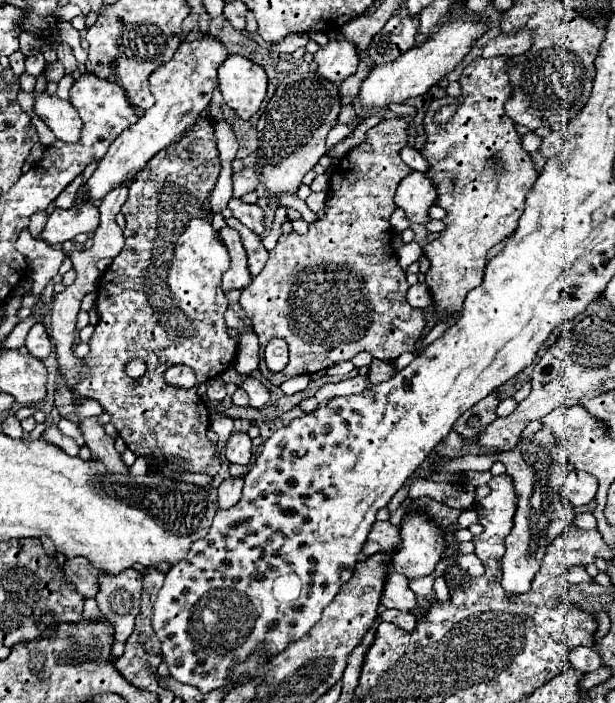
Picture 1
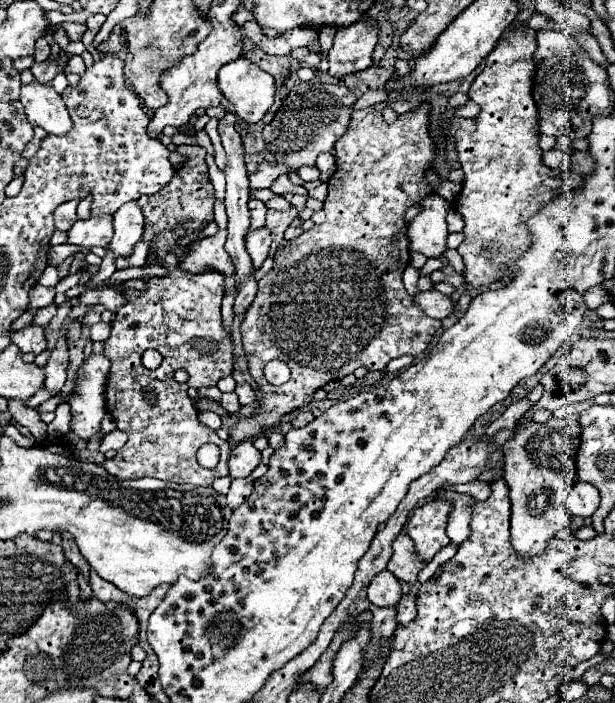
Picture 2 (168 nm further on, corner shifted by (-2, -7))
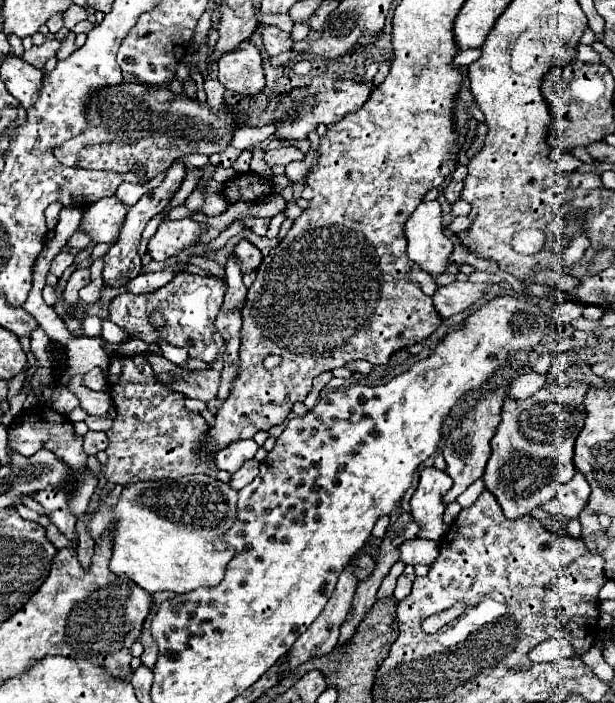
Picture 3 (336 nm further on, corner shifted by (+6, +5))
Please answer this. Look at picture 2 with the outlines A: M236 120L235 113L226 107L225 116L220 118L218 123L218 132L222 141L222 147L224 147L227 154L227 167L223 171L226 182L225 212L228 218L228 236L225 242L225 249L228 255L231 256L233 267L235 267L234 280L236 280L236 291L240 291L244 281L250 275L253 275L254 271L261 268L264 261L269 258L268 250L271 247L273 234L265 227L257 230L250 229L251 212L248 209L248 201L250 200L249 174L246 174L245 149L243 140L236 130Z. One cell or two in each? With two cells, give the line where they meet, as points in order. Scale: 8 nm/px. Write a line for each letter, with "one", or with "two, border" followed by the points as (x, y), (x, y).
A: two, border (249, 228), (245, 236), (244, 246), (255, 270)

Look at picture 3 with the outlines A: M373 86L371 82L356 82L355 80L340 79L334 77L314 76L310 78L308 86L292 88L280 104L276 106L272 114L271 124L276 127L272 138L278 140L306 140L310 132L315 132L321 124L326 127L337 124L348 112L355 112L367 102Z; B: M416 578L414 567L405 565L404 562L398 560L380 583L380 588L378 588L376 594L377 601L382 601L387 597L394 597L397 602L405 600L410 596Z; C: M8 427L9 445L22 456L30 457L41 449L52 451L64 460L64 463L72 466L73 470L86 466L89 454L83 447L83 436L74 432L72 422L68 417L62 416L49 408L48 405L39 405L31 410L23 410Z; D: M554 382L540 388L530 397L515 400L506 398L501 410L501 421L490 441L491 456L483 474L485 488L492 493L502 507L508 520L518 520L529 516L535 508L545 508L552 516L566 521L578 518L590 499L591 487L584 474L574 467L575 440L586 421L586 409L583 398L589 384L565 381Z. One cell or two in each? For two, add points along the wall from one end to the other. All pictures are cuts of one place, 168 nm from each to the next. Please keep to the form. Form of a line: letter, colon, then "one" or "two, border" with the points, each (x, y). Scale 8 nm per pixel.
A: one
B: two, border (405, 565), (395, 583), (393, 596)
C: one
D: two, border (576, 472), (559, 489), (543, 507)

